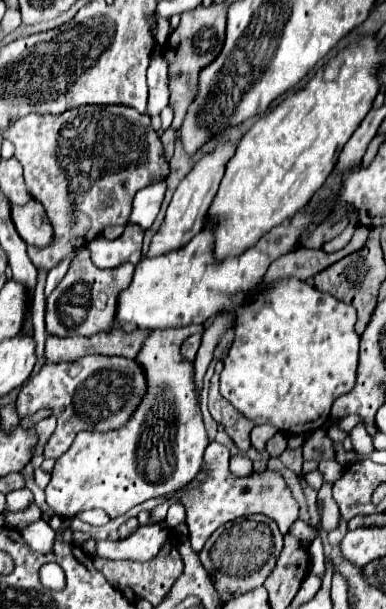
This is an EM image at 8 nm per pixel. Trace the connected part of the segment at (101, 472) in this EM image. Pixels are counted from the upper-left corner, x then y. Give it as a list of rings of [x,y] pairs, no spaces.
[[[191,324],[185,328],[153,330],[153,334],[145,340],[145,344],[135,360],[141,366],[145,366],[149,390],[147,390],[141,406],[135,410],[133,418],[123,428],[111,430],[107,434],[85,430],[85,432],[77,434],[71,448],[61,458],[57,458],[55,468],[51,472],[51,480],[45,488],[47,504],[57,512],[57,516],[75,516],[81,510],[101,508],[111,518],[117,518],[149,498],[165,496],[169,492],[181,490],[197,476],[197,472],[201,470],[201,464],[203,464],[203,452],[209,444],[209,438],[203,428],[201,412],[197,410],[195,384],[193,384],[193,364],[187,362],[179,352],[181,342],[187,336],[197,334],[197,332],[203,334],[205,326]]]

